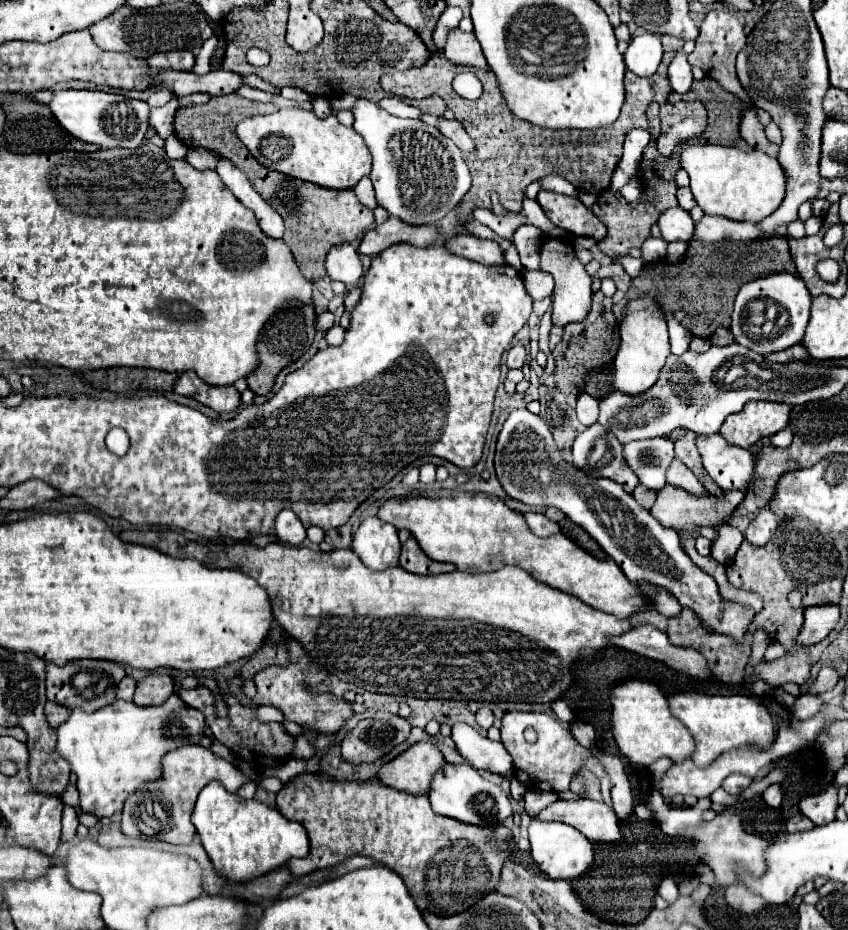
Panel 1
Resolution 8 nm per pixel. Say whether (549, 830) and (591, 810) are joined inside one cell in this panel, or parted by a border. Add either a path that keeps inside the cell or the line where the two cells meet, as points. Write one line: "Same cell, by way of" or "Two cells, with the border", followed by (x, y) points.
Two cells, with the border (538, 817), (542, 821), (557, 821), (571, 825), (596, 846)

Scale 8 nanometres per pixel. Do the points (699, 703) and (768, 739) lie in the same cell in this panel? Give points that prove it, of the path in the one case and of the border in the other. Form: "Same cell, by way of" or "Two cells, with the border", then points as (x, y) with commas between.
Same cell, by way of (716, 722), (748, 720)

